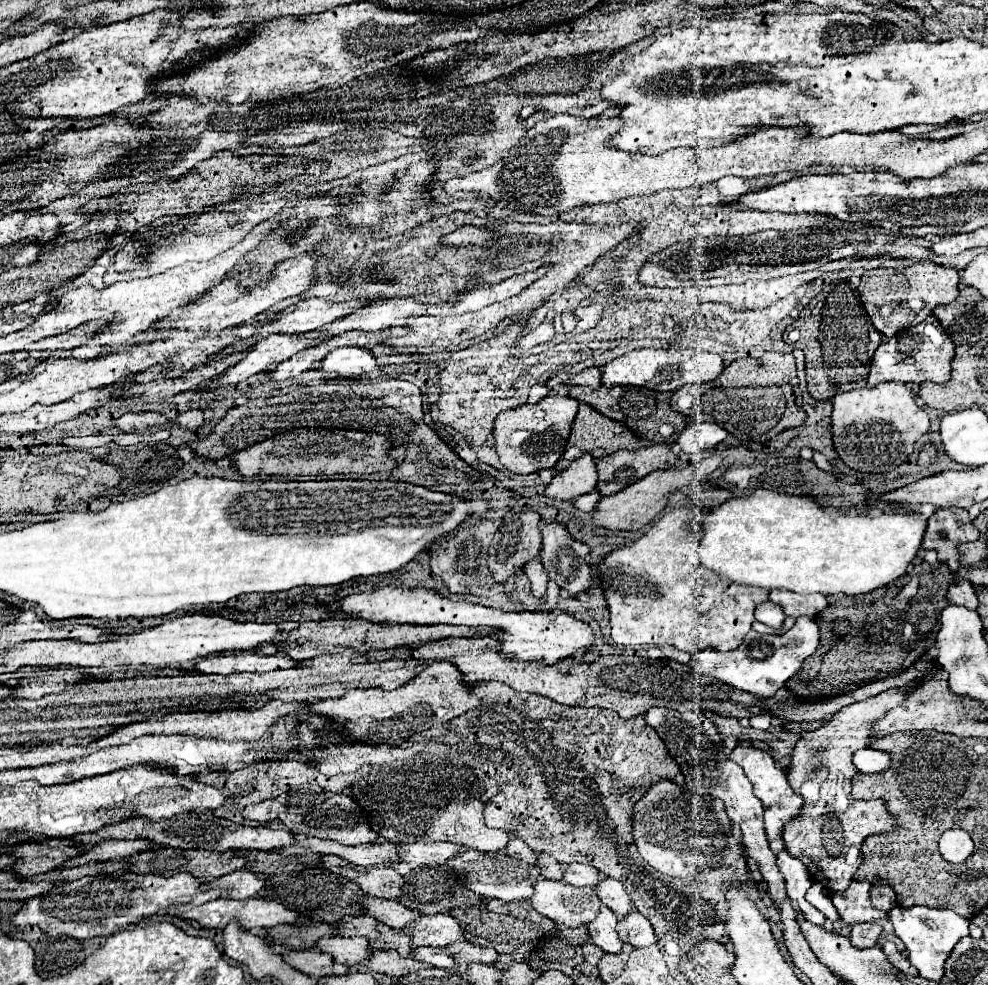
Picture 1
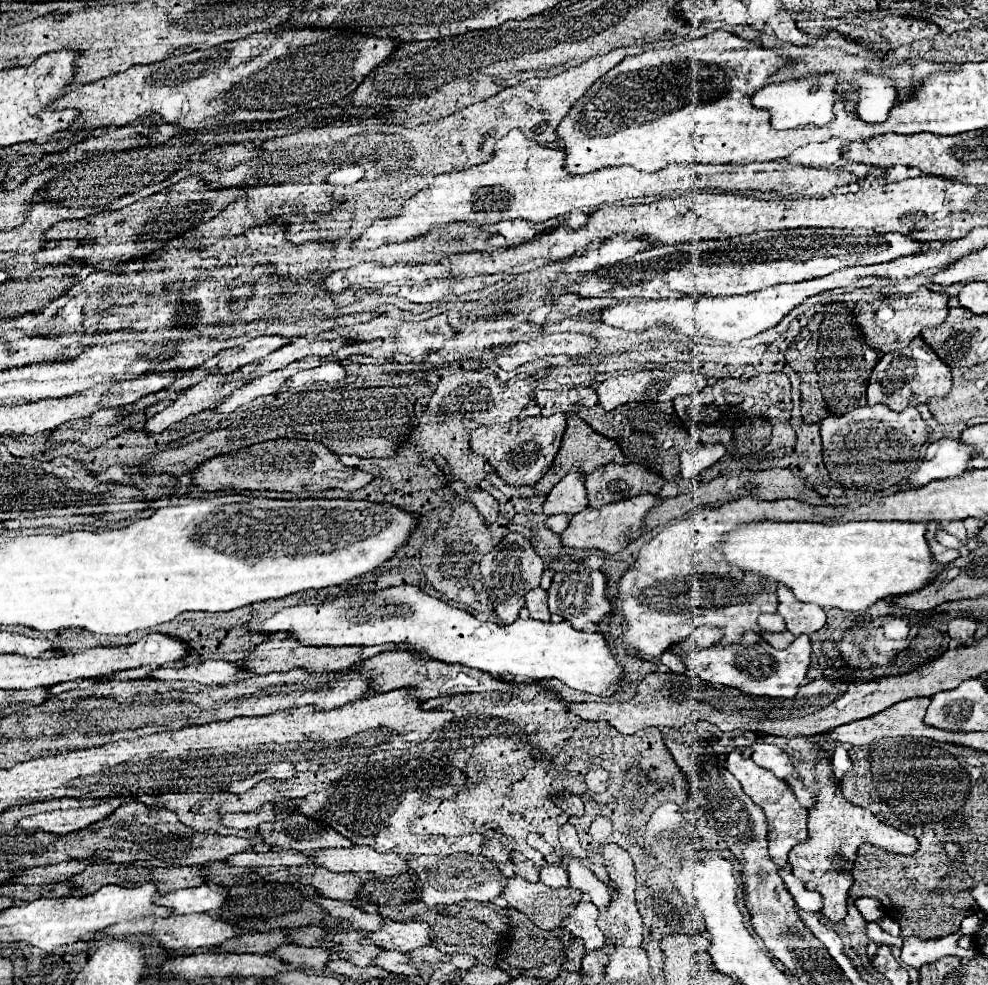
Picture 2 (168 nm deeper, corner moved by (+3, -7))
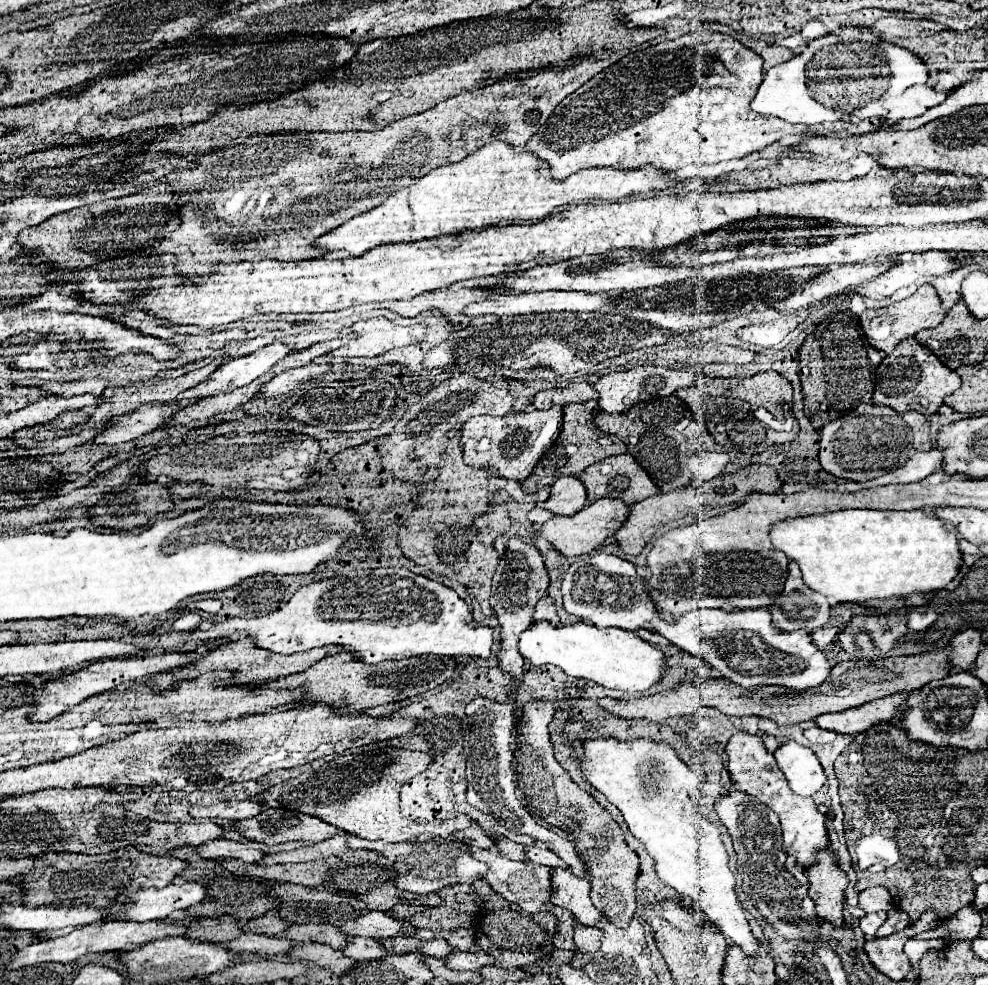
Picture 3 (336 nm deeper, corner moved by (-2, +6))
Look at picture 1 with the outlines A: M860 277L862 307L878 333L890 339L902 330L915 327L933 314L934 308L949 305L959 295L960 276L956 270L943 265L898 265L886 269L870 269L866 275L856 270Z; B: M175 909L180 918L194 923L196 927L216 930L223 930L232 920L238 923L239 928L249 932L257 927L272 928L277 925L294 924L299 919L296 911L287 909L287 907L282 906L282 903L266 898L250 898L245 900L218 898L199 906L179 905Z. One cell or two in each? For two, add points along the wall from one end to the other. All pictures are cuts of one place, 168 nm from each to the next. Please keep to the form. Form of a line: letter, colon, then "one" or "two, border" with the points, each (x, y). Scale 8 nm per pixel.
A: one
B: one

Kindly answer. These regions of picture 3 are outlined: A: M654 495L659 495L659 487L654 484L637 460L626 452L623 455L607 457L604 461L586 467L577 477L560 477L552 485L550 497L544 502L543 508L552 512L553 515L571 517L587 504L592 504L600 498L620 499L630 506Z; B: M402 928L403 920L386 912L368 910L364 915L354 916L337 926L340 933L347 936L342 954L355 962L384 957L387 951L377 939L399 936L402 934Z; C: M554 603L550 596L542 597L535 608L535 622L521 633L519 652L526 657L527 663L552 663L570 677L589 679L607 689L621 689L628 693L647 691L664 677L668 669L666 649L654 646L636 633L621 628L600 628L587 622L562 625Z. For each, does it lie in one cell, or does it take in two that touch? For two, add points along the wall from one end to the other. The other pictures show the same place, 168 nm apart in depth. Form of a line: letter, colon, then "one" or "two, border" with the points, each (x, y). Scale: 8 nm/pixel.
A: two, border (577, 475), (585, 489), (587, 503)
B: two, border (347, 937), (362, 935), (370, 936), (376, 940)
C: two, border (535, 622), (548, 620), (554, 626), (561, 626)

